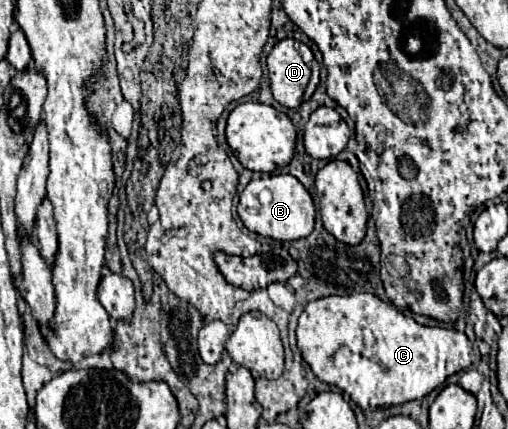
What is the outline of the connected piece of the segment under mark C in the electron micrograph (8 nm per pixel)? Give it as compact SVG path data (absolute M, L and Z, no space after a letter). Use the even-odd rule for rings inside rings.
M367 292L325 296L309 302L299 316L297 346L321 382L341 388L355 404L369 410L419 400L455 372L467 370L473 362L473 348L465 332L421 326L395 306ZM363 328L373 332L373 346L363 344Z

